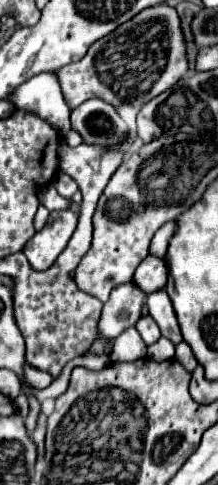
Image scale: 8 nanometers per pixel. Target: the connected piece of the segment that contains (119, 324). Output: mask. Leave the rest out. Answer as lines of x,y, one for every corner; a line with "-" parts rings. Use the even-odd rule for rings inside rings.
127,281
123,285
117,285
111,291
109,301
103,305
99,337
113,339
121,331
135,327
135,323
141,319
141,309
145,305
145,299
147,293
137,283

